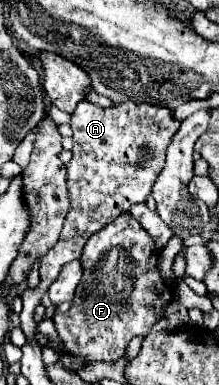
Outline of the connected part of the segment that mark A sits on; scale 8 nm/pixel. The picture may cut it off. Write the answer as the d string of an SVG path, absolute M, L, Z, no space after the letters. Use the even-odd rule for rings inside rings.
M83 101L71 115L71 129L75 143L73 159L65 165L69 169L67 187L69 187L71 209L65 217L59 241L43 257L39 269L41 273L39 285L35 289L25 289L21 295L23 311L19 313L19 317L21 317L21 329L29 343L37 343L37 321L33 317L35 309L37 305L41 305L41 297L49 289L51 281L57 279L63 265L79 259L89 235L101 231L107 223L127 213L133 203L143 203L149 197L153 183L159 177L159 171L163 169L167 145L171 143L175 131L179 129L179 121L173 119L171 109L149 103L137 105L133 101L125 101L109 109L103 109L91 101ZM143 151L151 153L151 161L141 161ZM85 169L91 169L91 175L87 175Z

